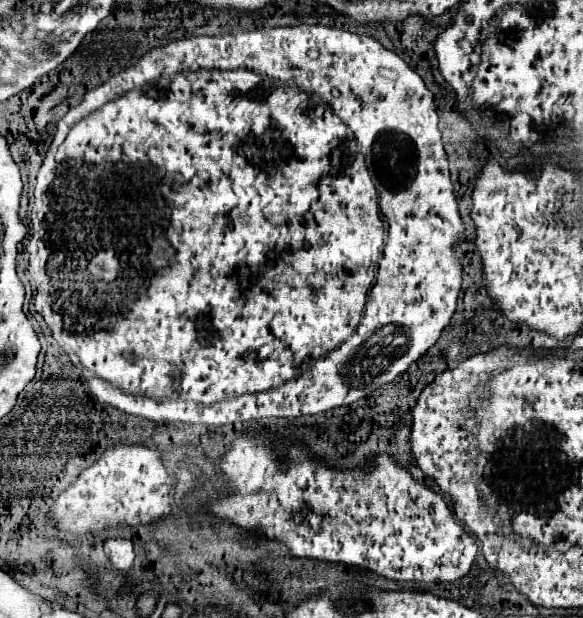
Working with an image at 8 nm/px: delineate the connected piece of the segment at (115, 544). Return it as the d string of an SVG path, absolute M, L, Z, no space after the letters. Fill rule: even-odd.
M108 538L104 542L104 550L106 550L106 556L110 558L114 568L124 570L124 572L128 572L132 568L134 550L132 550L130 540L126 540L126 538Z

